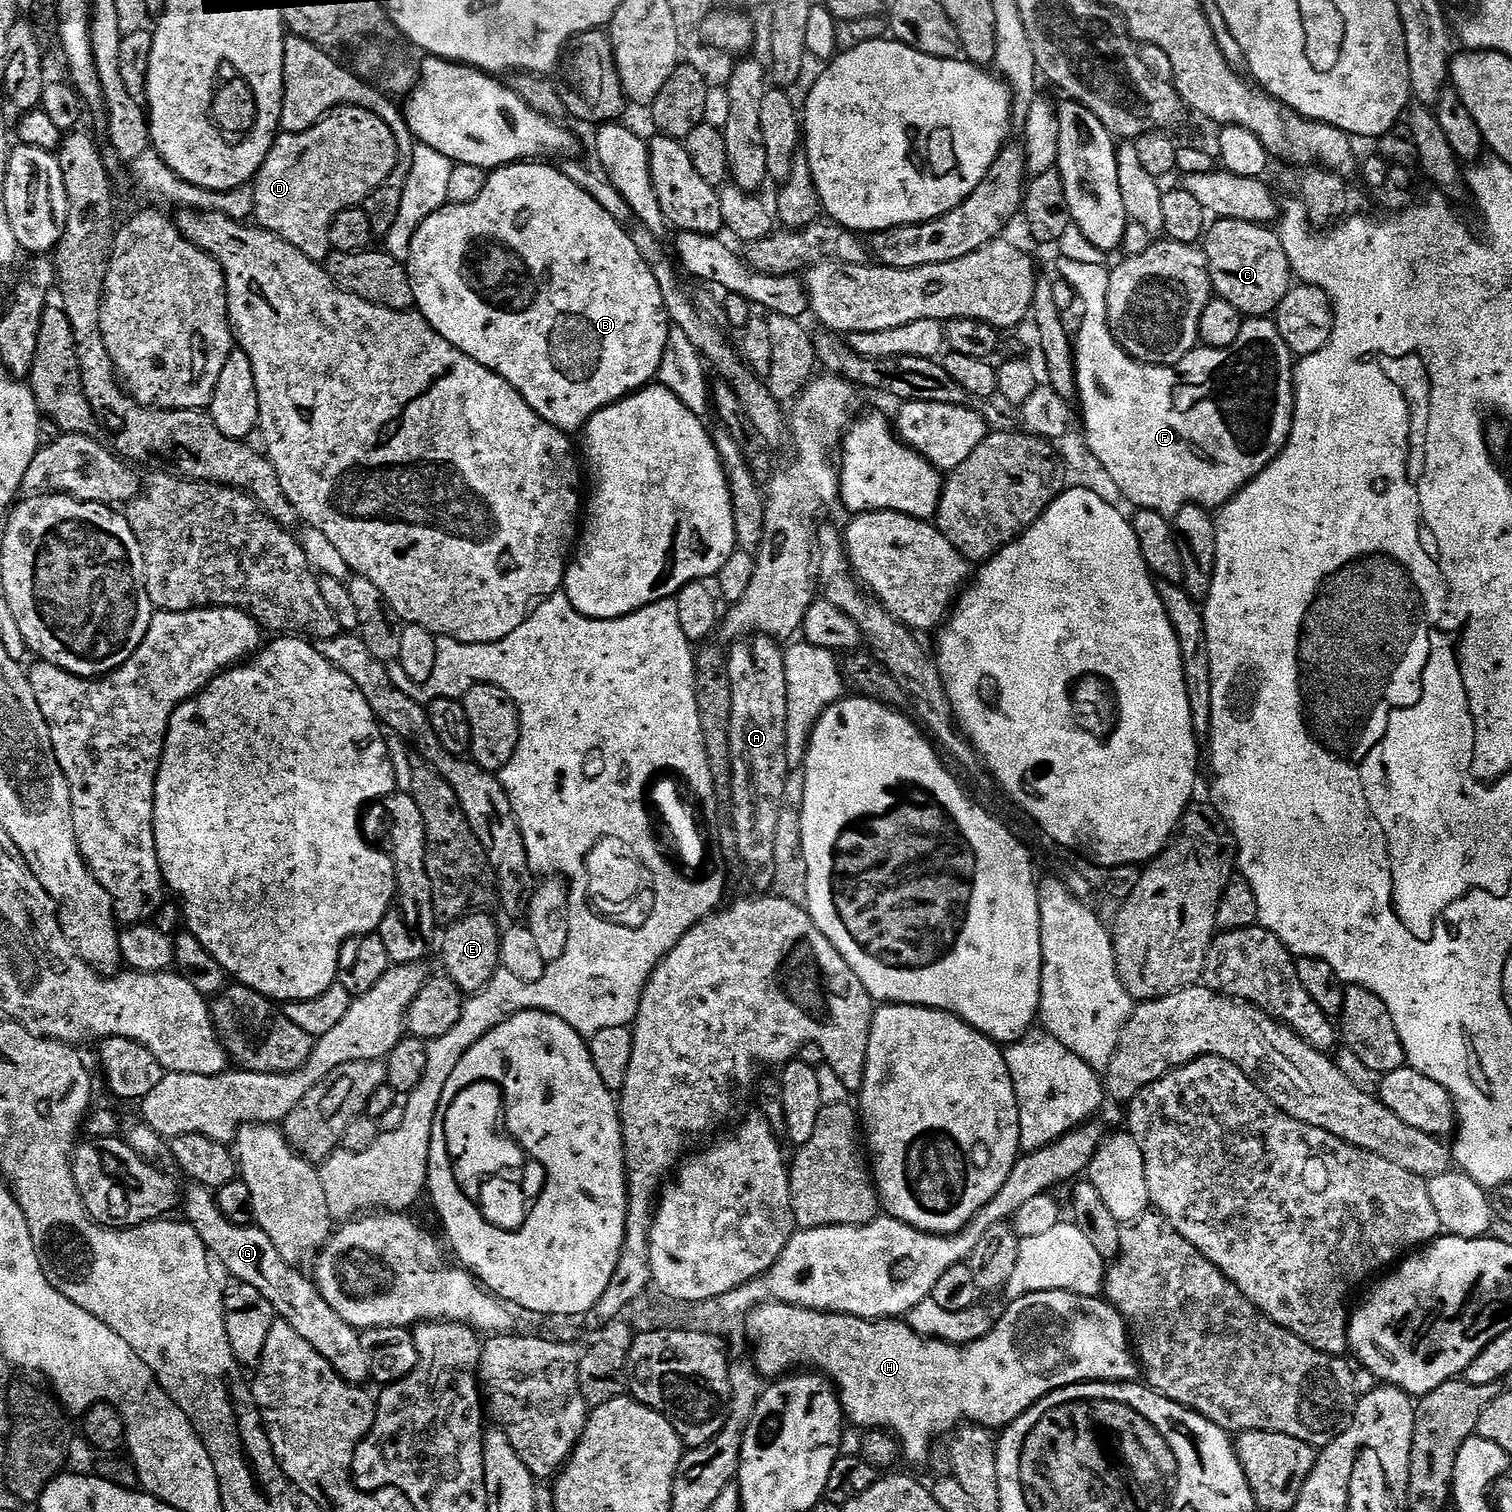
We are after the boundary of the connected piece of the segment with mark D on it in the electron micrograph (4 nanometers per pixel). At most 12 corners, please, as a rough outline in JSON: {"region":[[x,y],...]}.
{"region":[[325,112],[276,132],[247,227],[311,261],[394,163],[378,126]]}

